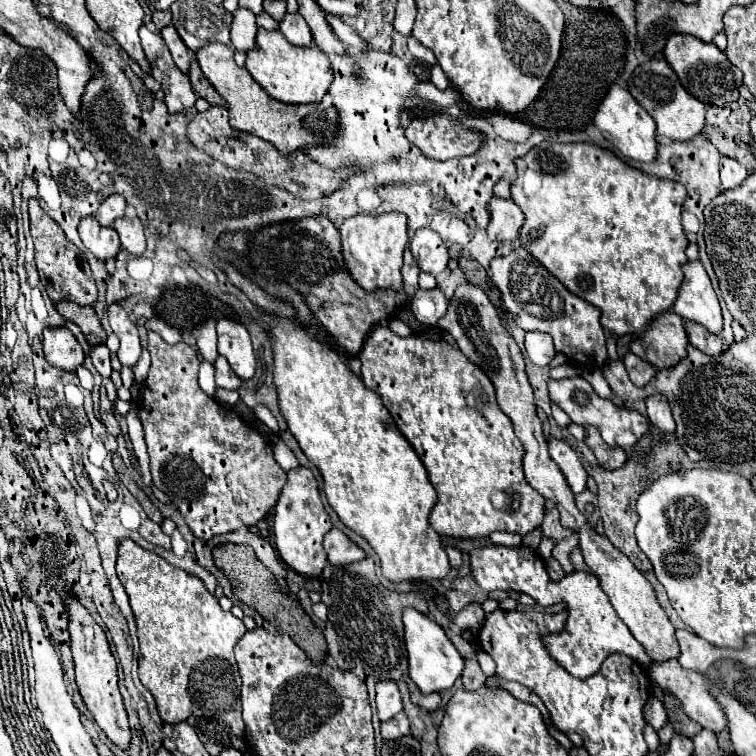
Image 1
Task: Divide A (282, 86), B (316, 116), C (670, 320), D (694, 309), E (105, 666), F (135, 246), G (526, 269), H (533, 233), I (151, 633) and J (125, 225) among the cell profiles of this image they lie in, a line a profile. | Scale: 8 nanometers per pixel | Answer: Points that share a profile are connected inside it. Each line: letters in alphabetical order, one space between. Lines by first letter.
A
B
C
D
E
F J
G
H
I

